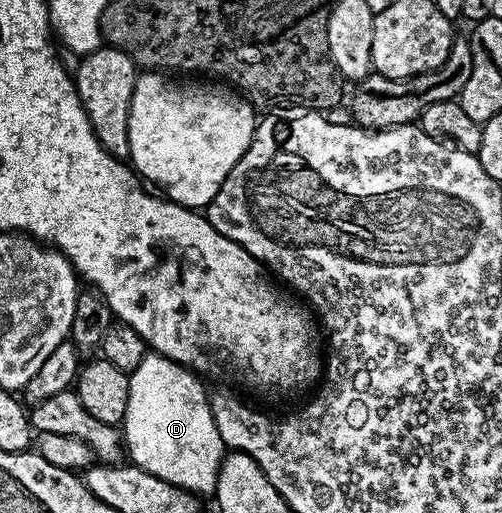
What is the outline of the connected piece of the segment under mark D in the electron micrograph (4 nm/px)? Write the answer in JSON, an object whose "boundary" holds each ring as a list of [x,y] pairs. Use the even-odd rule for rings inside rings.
{"boundary":[[[148,352],[141,363],[129,374],[129,403],[125,407],[121,437],[125,442],[125,453],[140,469],[165,479],[196,495],[214,494],[218,479],[219,465],[225,456],[225,446],[219,434],[219,424],[211,410],[208,390],[203,390],[200,378],[188,366],[179,365],[173,359],[160,353]]]}

